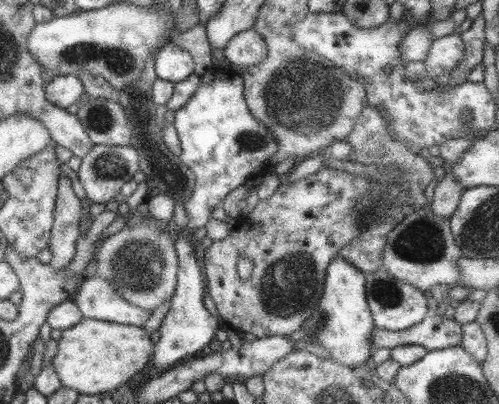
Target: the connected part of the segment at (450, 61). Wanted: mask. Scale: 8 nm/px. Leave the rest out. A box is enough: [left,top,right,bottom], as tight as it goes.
[422,33,463,80]

